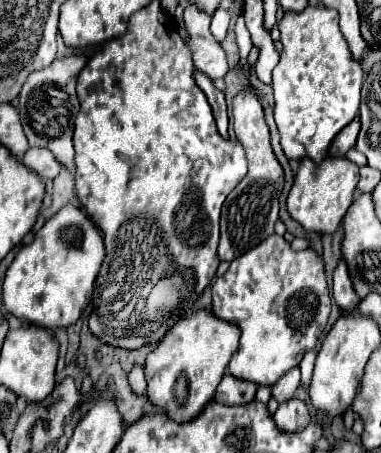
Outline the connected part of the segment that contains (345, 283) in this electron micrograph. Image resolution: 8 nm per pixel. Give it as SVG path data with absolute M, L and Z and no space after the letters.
M344 259L338 263L338 267L334 271L334 291L332 293L334 293L334 299L340 305L340 309L346 309L346 313L354 311L360 303L356 291L352 289L352 281L348 277L348 267L346 267Z

